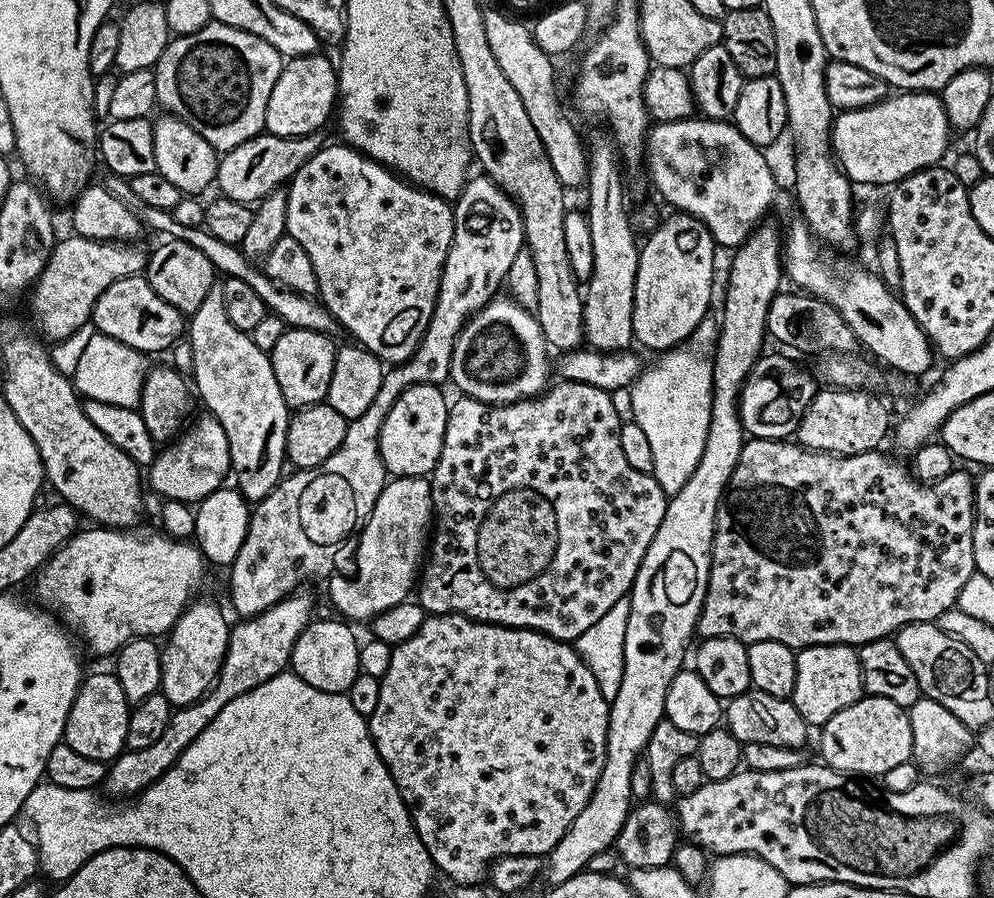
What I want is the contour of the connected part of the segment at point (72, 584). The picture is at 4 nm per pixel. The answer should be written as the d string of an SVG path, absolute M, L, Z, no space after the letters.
M88 526L88 529L77 531L71 540L62 545L53 556L46 561L44 567L36 573L34 577L34 585L36 584L36 596L41 605L49 613L55 614L65 629L71 630L77 637L78 635L84 639L84 644L96 656L108 656L120 651L121 646L127 640L137 638L160 638L171 632L172 627L178 622L178 618L184 613L185 608L192 603L196 592L204 584L204 568L206 561L203 553L195 543L185 542L183 539L165 534L163 531L157 532L140 532L141 530L117 530L114 528L105 528L103 526Z

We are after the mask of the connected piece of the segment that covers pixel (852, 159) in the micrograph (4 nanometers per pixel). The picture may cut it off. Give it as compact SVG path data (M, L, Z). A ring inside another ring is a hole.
M900 90L885 96L877 104L841 111L832 121L832 154L853 185L891 186L918 170L939 165L943 161L940 159L943 158L944 151L948 148L948 136L950 137L950 129L946 110L937 93Z

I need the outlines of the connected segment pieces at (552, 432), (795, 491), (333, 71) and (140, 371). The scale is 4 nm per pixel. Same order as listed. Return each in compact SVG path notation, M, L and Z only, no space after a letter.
M554 384L545 387L539 396L533 396L530 400L515 400L512 404L484 404L481 400L466 395L461 395L460 400L451 401L442 454L430 474L434 531L430 536L430 551L422 568L418 596L418 603L424 607L425 613L433 616L450 616L456 613L487 624L529 628L553 636L555 640L575 642L582 634L586 634L586 630L590 630L590 626L594 626L594 622L598 622L598 618L602 618L602 614L606 614L606 610L610 610L610 606L614 606L614 602L625 599L631 593L638 566L650 542L654 542L658 526L662 526L669 497L662 486L658 486L655 476L634 470L634 466L626 462L626 454L622 454L620 445L622 422L614 411L611 391L586 384Z
M745 439L738 466L720 500L716 515L716 533L712 543L712 565L706 586L706 598L700 611L696 631L703 639L732 638L745 645L754 642L782 642L794 650L816 644L851 644L859 646L883 640L907 624L936 622L941 614L956 608L962 586L976 571L974 562L974 522L976 521L976 482L973 473L954 470L946 478L925 482L916 479L884 450L839 456L833 452L815 452L799 442L786 440Z
M321 54L311 56L294 56L285 63L278 74L278 82L274 82L274 90L270 90L270 102L266 102L266 118L264 132L270 136L309 136L311 132L320 132L327 122L328 115L333 115L338 104L338 68Z
M98 334L90 338L82 358L78 358L78 366L70 379L84 400L110 402L110 406L139 409L140 395L150 371L148 360L149 357L145 353L126 346L126 342L118 342L118 338Z

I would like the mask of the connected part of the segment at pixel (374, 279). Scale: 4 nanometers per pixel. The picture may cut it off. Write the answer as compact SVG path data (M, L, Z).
M329 143L327 146L319 148L292 176L287 185L288 194L288 231L287 235L292 236L302 245L302 250L310 254L310 262L314 266L314 274L318 278L319 299L330 315L336 320L341 329L345 328L353 336L355 343L361 348L378 357L378 359L388 366L395 366L406 362L414 354L426 326L430 322L430 314L436 305L436 295L440 289L440 279L444 263L448 257L448 251L454 238L454 218L456 217L453 205L443 196L438 196L434 192L429 192L393 172L391 168L385 168L376 160L370 160L363 156L355 148L343 143Z

